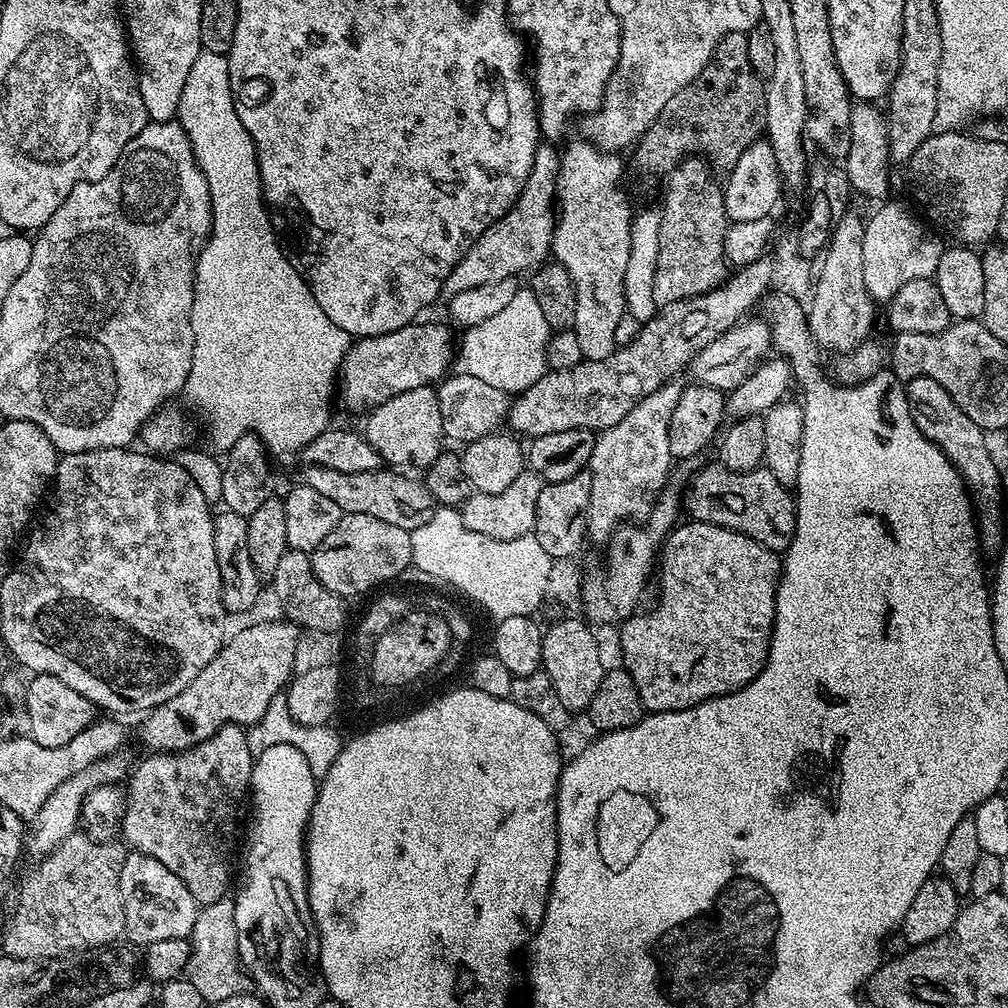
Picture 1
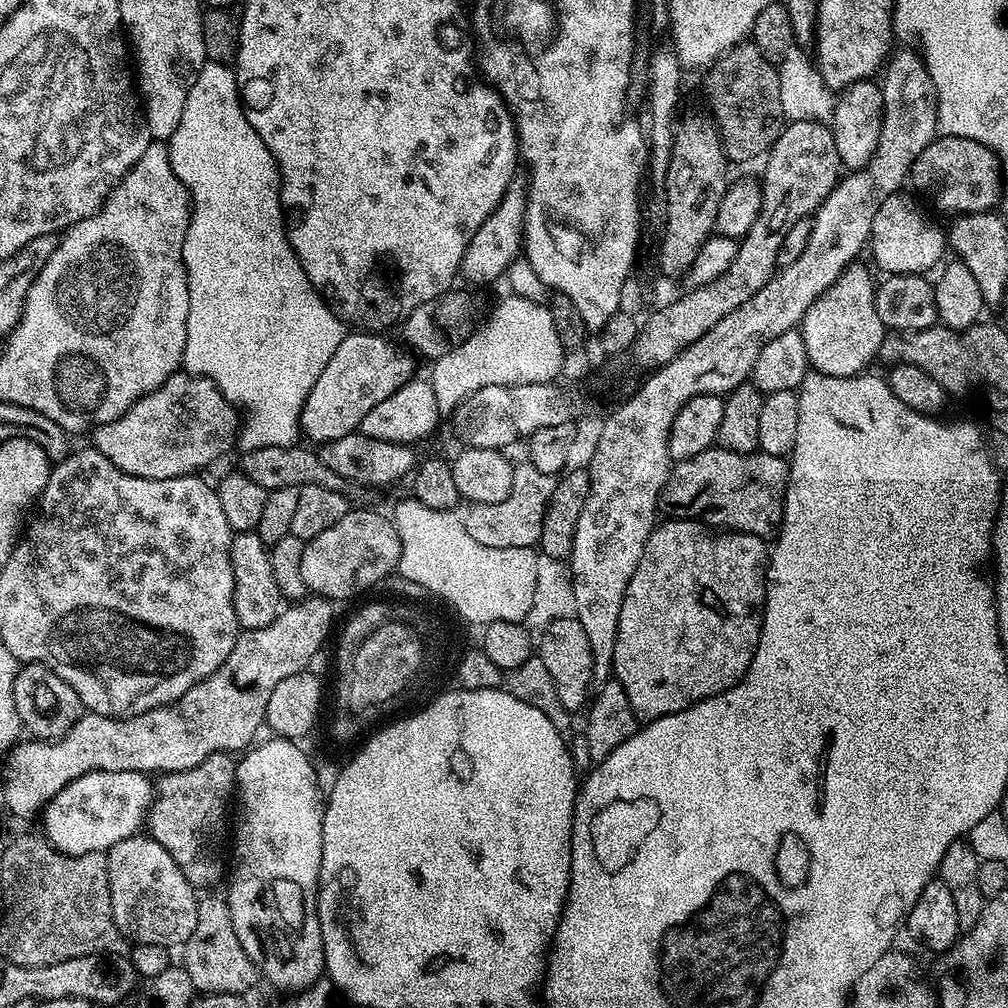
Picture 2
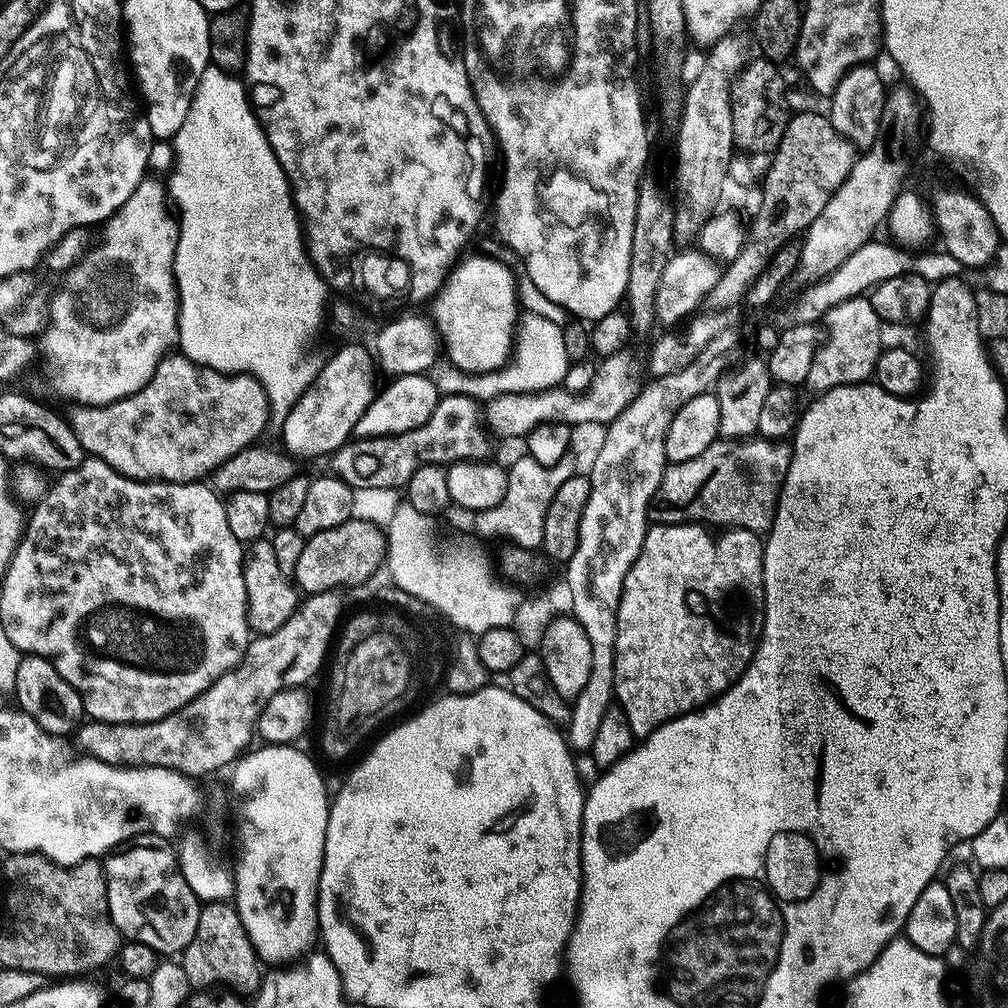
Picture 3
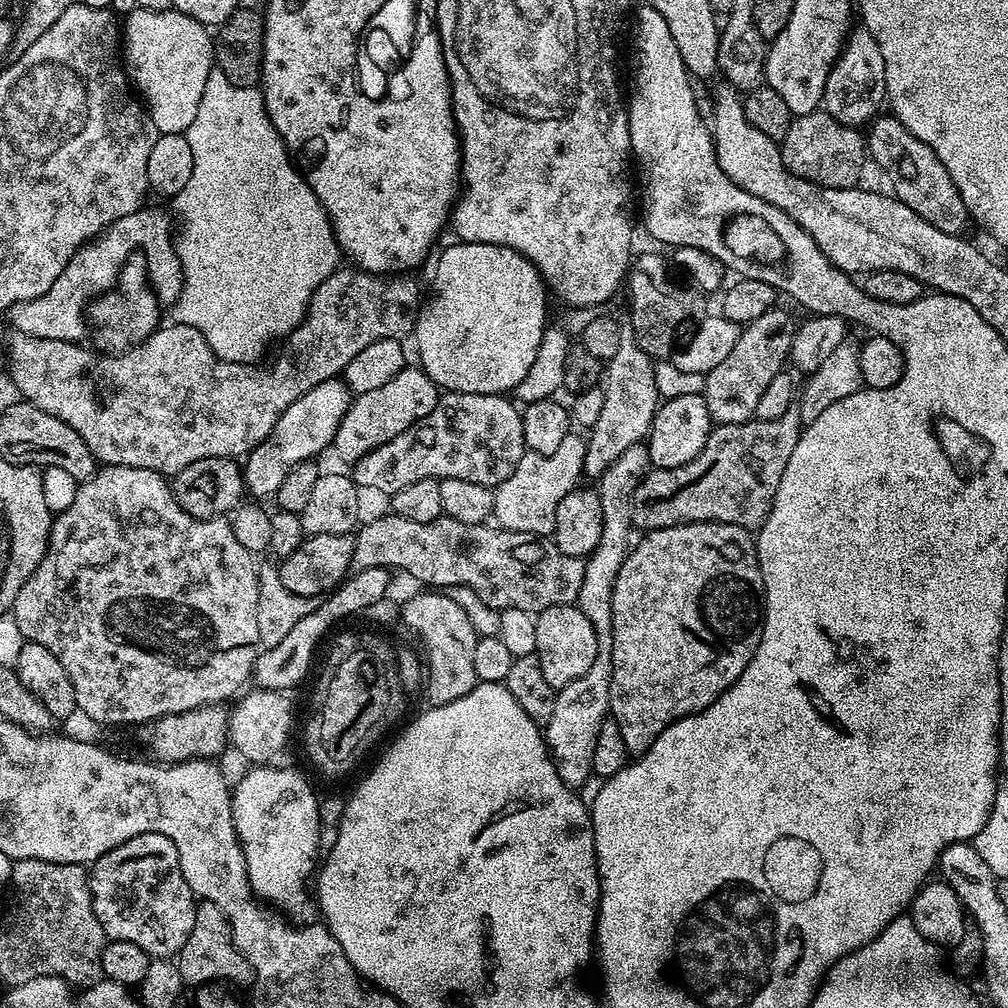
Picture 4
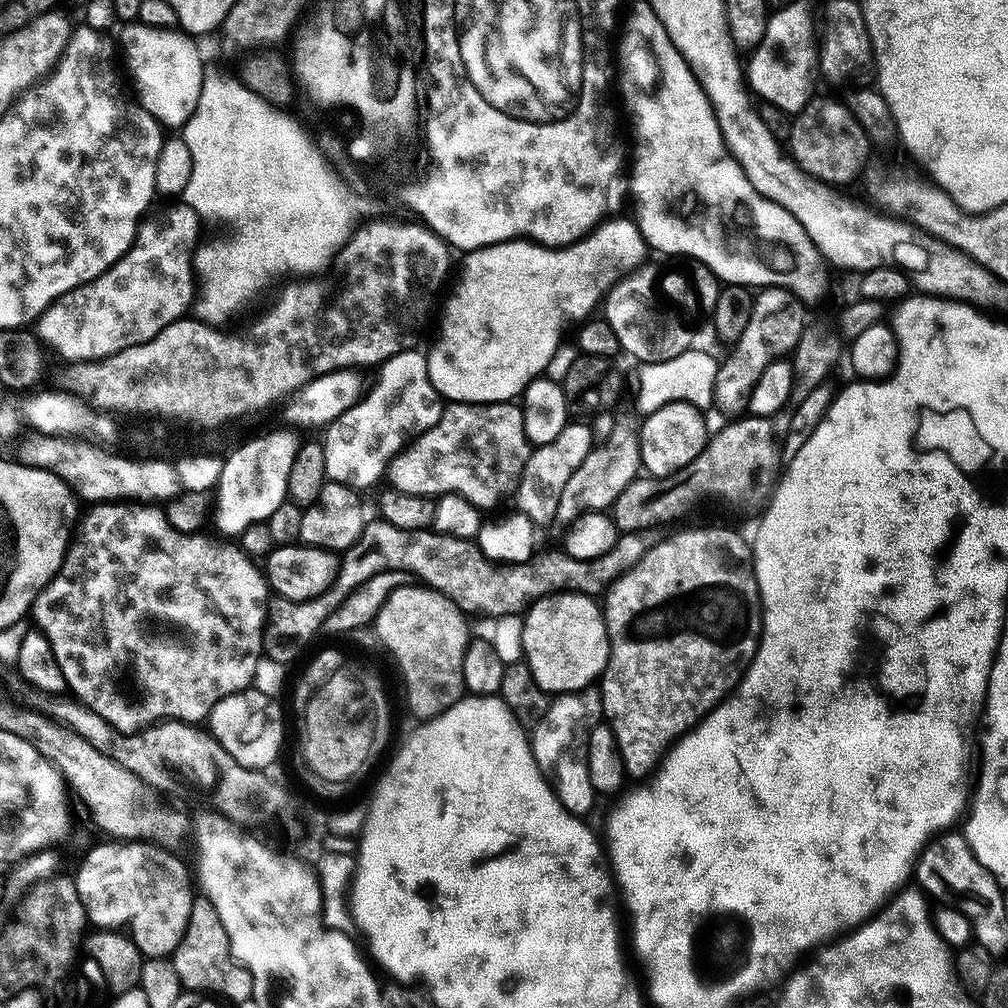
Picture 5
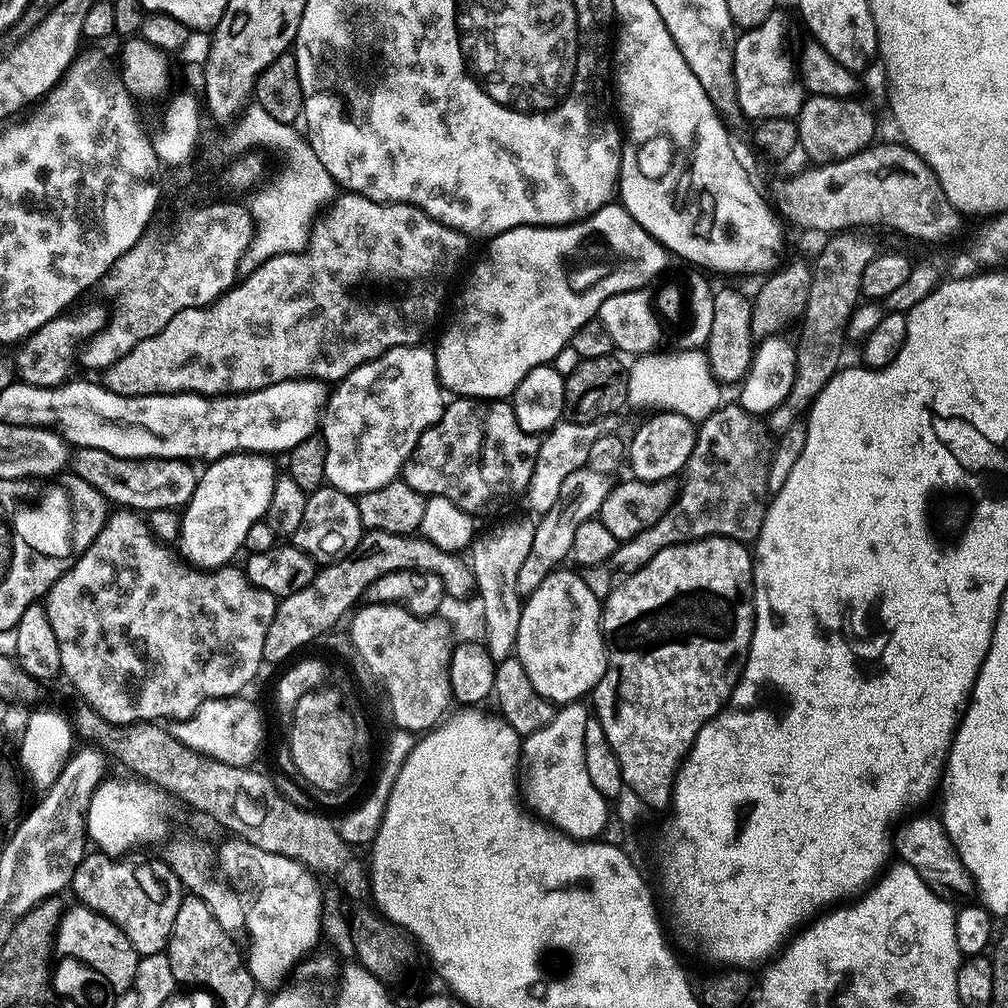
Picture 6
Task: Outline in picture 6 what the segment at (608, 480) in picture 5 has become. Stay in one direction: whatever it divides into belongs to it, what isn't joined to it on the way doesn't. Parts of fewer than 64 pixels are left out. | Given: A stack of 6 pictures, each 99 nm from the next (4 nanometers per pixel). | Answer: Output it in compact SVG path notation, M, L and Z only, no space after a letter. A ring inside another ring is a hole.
M589 466L574 470L566 482L562 482L562 490L558 494L558 502L550 506L550 510L543 513L535 521L534 542L531 543L530 554L526 557L526 562L519 568L517 590L521 597L528 597L531 592L538 590L542 586L550 573L557 571L560 564L572 555L574 546L574 534L578 531L578 526L582 522L599 517L602 502L606 502L606 494L611 490L613 481L609 474L600 473Z

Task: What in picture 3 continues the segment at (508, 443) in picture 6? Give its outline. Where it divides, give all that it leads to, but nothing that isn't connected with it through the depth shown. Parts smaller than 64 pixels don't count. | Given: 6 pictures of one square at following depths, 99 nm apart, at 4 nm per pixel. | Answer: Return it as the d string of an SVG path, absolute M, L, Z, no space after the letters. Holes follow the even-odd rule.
M441 396L438 406L434 406L434 414L430 414L422 426L414 426L414 430L393 436L349 439L332 453L331 471L352 489L390 487L400 490L410 482L410 474L422 466L447 466L460 460L487 461L492 452L491 439L489 429L482 423L482 408L477 401L470 396Z

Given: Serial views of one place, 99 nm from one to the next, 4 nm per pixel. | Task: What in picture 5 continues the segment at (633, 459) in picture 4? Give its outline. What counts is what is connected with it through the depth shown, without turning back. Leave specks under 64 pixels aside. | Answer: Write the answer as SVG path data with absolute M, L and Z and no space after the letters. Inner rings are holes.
M599 687L584 688L581 692L565 692L549 703L546 714L530 732L532 753L538 766L548 777L556 797L562 802L562 806L566 806L566 810L581 818L587 817L587 812L598 800L598 793L594 786L590 786L588 739L590 730L602 723L603 714Z

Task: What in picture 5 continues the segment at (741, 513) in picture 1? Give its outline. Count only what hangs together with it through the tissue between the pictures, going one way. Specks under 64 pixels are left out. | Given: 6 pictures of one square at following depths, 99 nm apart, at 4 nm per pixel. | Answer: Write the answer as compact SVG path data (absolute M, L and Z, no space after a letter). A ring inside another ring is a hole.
M749 415L747 417L748 420L744 419L745 418L736 418L731 422L728 422L728 425L726 425L725 428L717 434L717 436L715 433L715 435L709 439L707 446L702 450L702 454L698 454L698 458L694 458L694 462L690 462L686 466L682 466L682 470L678 470L669 476L650 476L644 474L639 478L632 480L630 482L630 486L626 486L626 490L622 490L622 494L618 494L618 498L614 503L612 503L612 507L610 509L612 521L615 522L617 529L619 529L621 533L656 530L661 527L659 524L672 524L675 522L675 520L680 520L683 518L683 516L690 515L691 512L699 506L699 504L704 504L707 502L707 500L709 500L709 502L712 504L721 504L721 506L724 508L733 508L733 510L736 512L752 512L755 510L755 508L757 508L757 510L763 509L765 505L767 505L778 483L778 477L782 472L782 444L778 439L778 432L776 436L776 428L774 425L772 425L773 421L769 419L769 417Z

